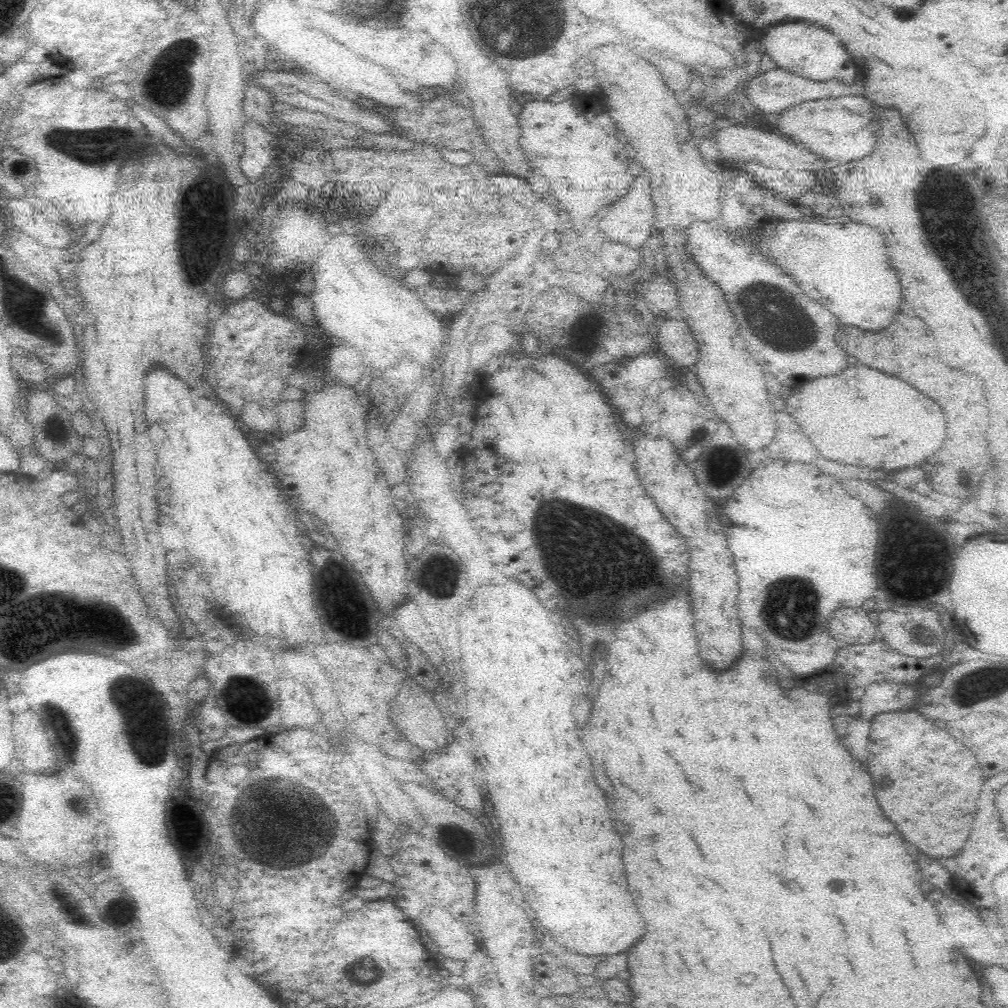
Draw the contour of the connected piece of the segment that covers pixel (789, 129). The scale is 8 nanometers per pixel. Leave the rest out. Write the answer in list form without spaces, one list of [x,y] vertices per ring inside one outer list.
[[[842,96],[842,98],[828,98],[828,100],[816,100],[816,102],[802,102],[794,104],[779,113],[777,118],[778,130],[784,138],[798,140],[796,144],[804,150],[812,150],[818,156],[840,162],[852,162],[862,160],[868,156],[875,147],[877,124],[872,122],[877,114],[870,112],[872,104],[864,96]]]

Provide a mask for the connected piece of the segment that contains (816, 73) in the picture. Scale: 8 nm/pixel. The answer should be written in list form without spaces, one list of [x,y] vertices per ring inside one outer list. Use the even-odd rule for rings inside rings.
[[[784,21],[784,24],[768,28],[764,36],[760,32],[756,38],[758,42],[762,40],[762,44],[758,46],[766,57],[767,64],[800,74],[800,77],[812,78],[812,81],[836,78],[836,80],[844,80],[846,84],[852,84],[856,78],[856,68],[852,64],[848,68],[848,52],[844,50],[842,42],[834,34],[830,34],[828,29],[824,30],[822,26],[816,28],[816,24],[813,21],[812,24],[810,22]]]

